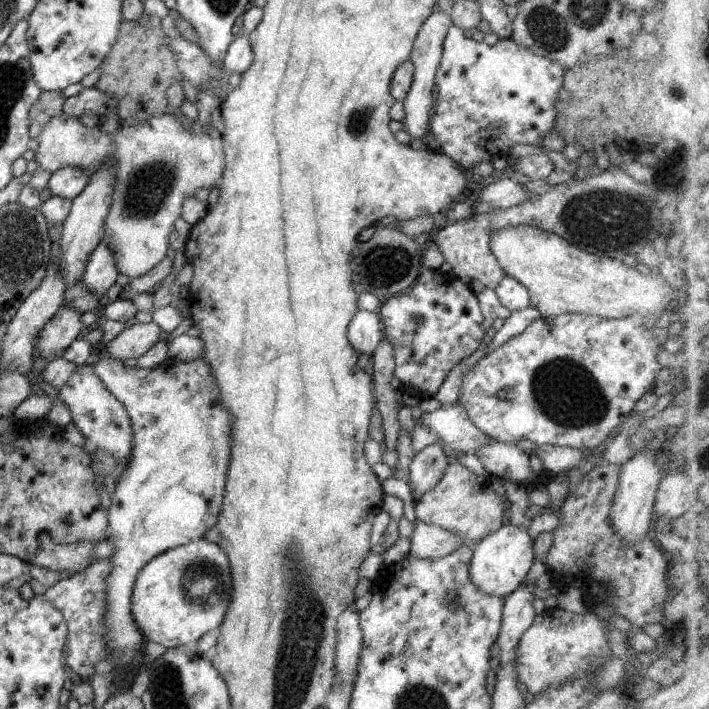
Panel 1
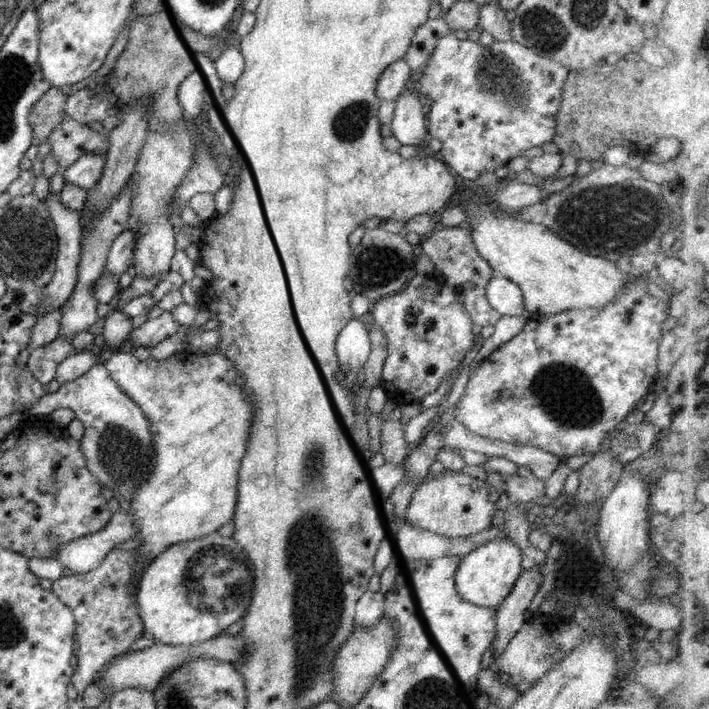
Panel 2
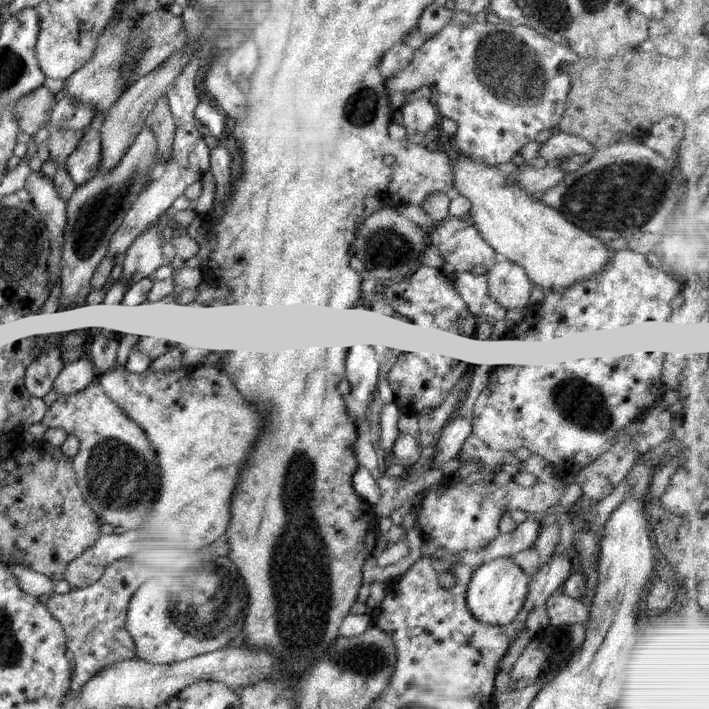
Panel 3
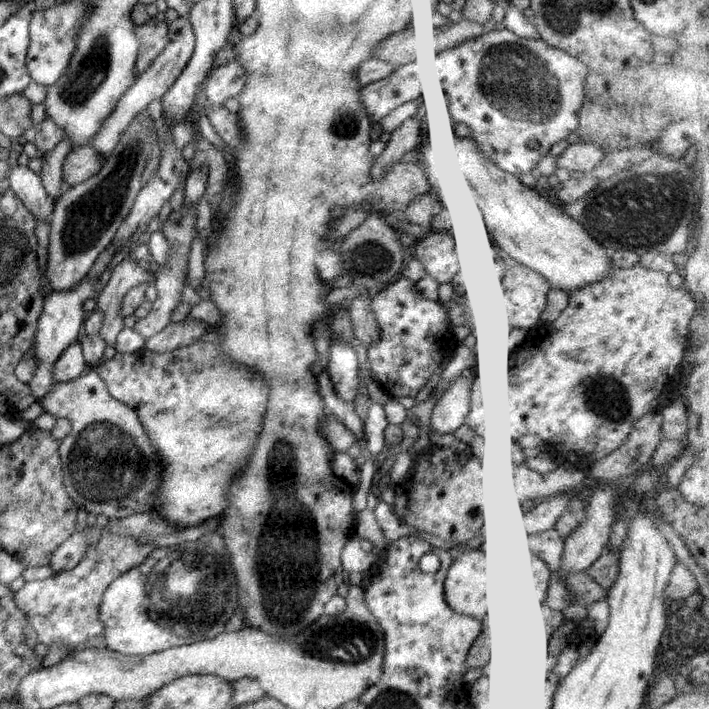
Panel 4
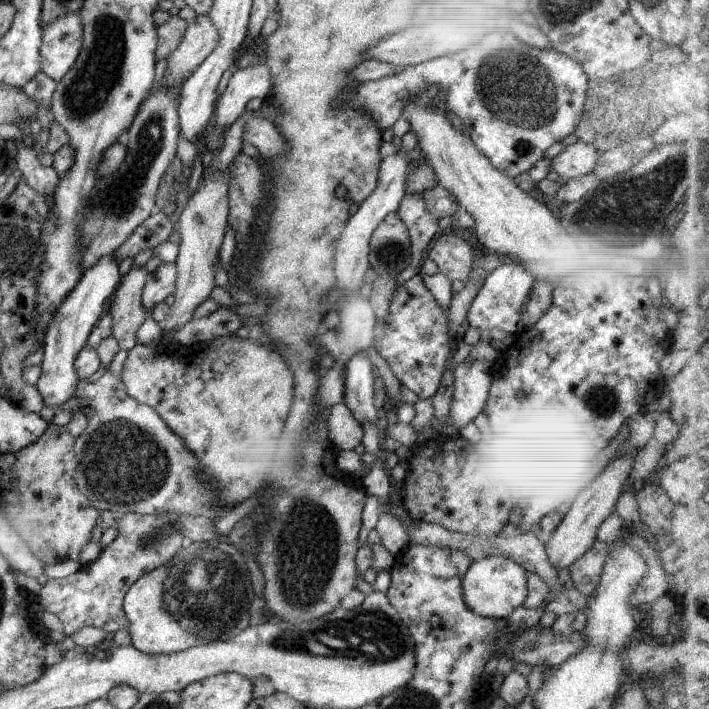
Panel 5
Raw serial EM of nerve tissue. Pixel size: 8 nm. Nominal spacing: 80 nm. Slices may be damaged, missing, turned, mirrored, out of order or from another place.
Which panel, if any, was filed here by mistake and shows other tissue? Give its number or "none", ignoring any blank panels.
none

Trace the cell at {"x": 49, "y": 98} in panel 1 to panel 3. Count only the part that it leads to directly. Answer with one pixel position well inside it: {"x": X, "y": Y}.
{"x": 32, "y": 111}

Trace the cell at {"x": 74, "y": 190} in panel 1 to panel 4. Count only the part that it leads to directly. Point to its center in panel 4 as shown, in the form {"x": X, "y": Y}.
{"x": 81, "y": 164}

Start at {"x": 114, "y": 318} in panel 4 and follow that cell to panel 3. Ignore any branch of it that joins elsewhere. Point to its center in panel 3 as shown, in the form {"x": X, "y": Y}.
{"x": 143, "y": 257}

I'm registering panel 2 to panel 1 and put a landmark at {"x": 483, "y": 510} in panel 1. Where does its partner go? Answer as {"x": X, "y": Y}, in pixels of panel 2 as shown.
{"x": 473, "y": 514}

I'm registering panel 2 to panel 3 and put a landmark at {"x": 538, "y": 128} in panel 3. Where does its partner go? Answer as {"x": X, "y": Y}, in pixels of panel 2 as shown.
{"x": 533, "y": 142}

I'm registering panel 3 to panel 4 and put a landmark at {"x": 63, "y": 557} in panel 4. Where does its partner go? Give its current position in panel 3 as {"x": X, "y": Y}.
{"x": 86, "y": 570}

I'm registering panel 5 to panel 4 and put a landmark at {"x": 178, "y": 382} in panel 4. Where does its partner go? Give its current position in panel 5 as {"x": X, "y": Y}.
{"x": 194, "y": 380}

